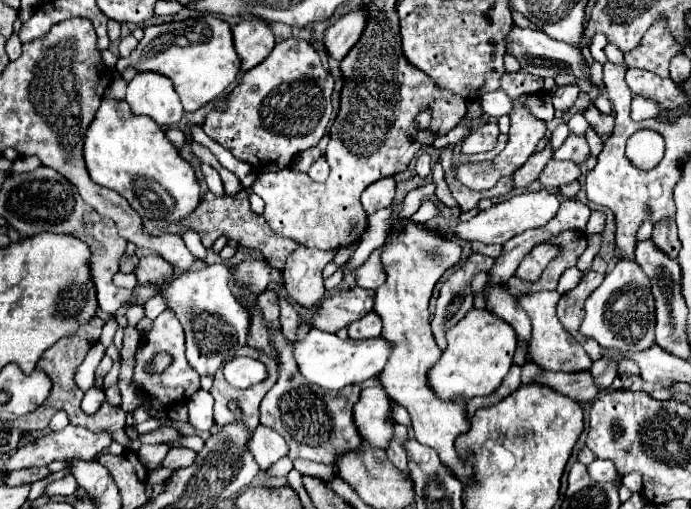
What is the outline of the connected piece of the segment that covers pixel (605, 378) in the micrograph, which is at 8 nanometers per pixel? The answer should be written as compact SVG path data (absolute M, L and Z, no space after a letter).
M620 258L614 270L606 274L604 282L586 300L586 318L580 328L580 332L586 338L594 338L604 352L603 359L593 363L590 369L594 382L602 390L608 390L614 378L618 376L618 364L614 364L614 354L642 352L654 346L654 326L656 326L656 310L654 296L650 290L650 278L642 272L638 262Z

